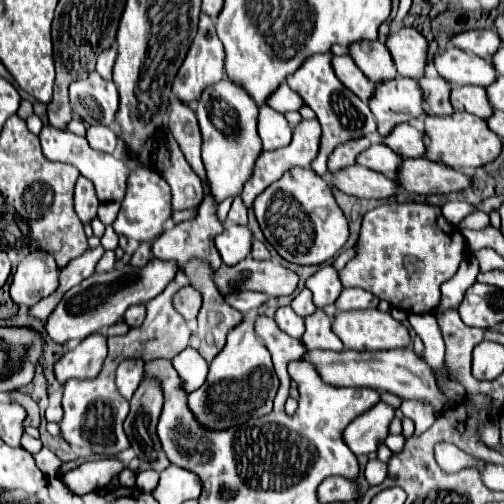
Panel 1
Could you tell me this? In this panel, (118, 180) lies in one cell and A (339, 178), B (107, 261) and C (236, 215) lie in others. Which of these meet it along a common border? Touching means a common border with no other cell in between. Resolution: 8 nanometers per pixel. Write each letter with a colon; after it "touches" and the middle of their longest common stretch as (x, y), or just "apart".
A: apart
B: apart
C: apart

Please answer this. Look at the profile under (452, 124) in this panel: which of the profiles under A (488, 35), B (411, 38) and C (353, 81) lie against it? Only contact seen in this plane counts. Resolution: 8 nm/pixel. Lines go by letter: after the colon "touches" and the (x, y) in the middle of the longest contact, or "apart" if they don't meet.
A: apart
B: apart
C: apart

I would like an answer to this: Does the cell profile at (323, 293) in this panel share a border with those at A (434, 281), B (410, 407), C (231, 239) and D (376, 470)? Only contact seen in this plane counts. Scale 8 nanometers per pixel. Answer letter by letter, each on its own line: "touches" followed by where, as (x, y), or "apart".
A: touches (340, 280)
B: apart
C: apart
D: apart

